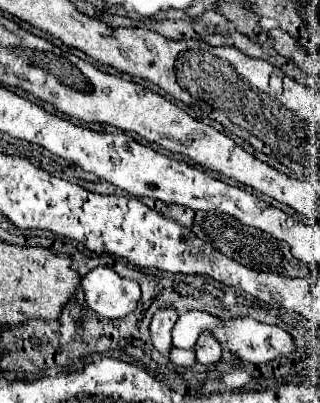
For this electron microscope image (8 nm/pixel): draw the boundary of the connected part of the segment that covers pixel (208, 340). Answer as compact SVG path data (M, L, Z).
M201 332L195 344L195 354L199 364L217 364L223 356L223 346L211 332Z

